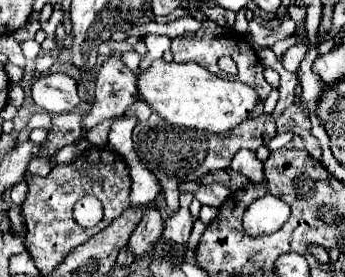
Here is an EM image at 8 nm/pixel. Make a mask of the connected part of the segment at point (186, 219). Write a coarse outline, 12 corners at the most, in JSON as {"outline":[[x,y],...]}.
{"outline":[[181,193],[179,211],[163,223],[163,237],[185,245],[193,227],[189,203]]}

